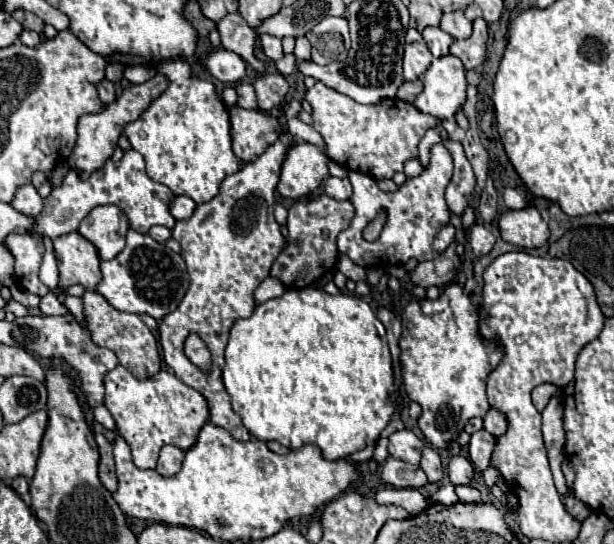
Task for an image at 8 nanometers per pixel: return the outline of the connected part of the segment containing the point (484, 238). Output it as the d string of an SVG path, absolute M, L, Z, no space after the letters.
M474 224L470 228L470 246L476 256L486 256L494 246L494 234L488 232L482 224Z

